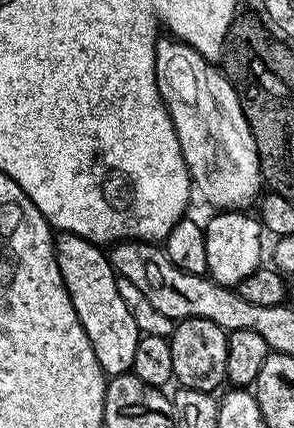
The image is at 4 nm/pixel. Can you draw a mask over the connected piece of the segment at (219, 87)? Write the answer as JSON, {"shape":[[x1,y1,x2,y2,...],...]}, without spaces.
{"shape":[[170,36,157,39,155,48,155,78,159,96,167,108,188,173,192,177,197,193,212,206,224,212,249,209,259,199,262,192,263,176,257,154,256,140,252,136,248,120,242,110,240,100,232,83,221,69,192,46]]}

